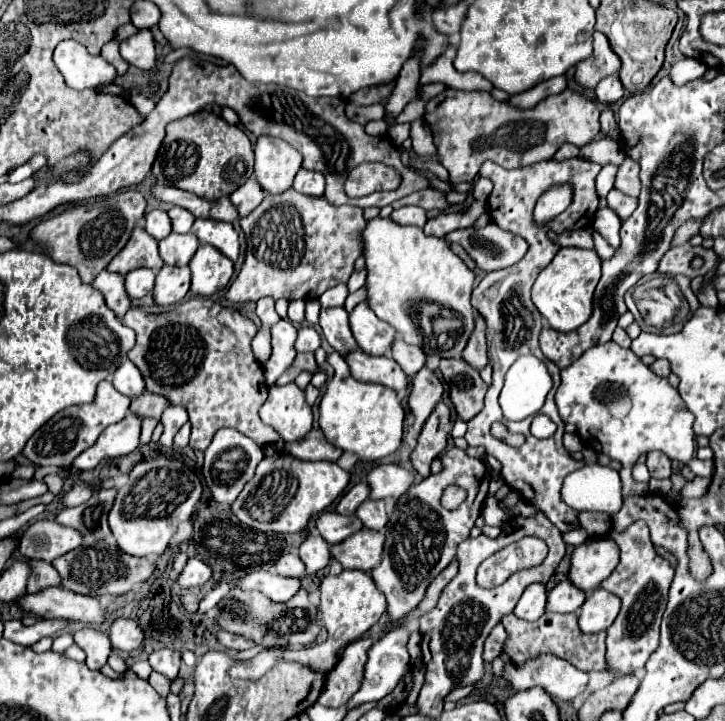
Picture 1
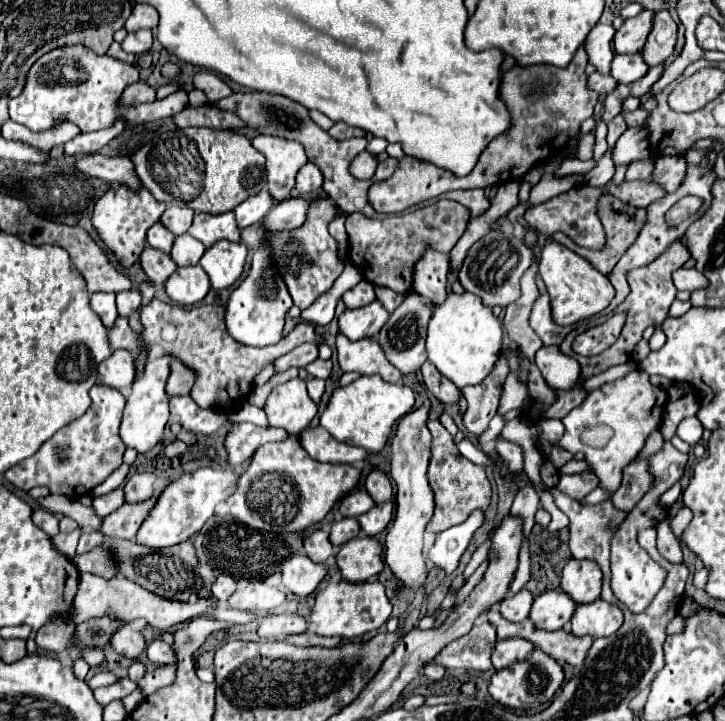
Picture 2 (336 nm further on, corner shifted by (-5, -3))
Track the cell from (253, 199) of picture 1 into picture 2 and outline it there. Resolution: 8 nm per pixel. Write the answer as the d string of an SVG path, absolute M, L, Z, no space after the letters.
M261 190L259 194L247 198L245 202L241 202L233 210L235 212L235 218L237 218L237 226L239 228L245 228L245 226L257 224L269 212L271 206L273 206L273 198L269 196L267 190Z

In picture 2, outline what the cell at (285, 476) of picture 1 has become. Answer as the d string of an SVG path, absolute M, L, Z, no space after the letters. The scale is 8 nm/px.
M289 436L287 440L283 440L279 444L261 446L255 452L255 456L249 462L249 468L239 476L235 494L231 494L227 498L227 504L231 508L231 516L235 520L241 520L249 528L255 528L261 532L275 532L275 534L303 532L309 526L321 522L327 516L327 512L335 506L335 502L357 486L359 476L361 476L361 472L357 468L353 468L351 464L319 464L319 462L315 462L303 450L303 446L299 444L299 438Z

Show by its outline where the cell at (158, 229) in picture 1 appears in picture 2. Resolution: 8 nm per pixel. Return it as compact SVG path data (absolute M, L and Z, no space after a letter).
M155 222L155 224L147 230L147 242L149 242L153 248L159 248L159 250L163 250L163 252L171 252L173 240L175 240L175 236L173 236L161 222Z

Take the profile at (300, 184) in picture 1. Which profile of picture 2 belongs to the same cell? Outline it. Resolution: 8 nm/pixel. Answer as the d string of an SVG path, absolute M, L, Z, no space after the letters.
M307 162L307 164L299 170L299 174L297 174L295 192L301 194L301 196L309 196L309 194L317 192L317 190L321 188L321 184L323 184L323 174L321 174L321 170L319 170L315 164Z

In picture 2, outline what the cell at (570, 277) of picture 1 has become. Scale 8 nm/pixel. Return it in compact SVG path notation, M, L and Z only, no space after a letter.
M551 242L541 248L541 260L539 260L539 274L547 286L547 294L551 298L551 312L553 320L559 326L575 324L579 320L585 320L593 314L599 314L609 306L609 302L615 296L615 288L607 280L605 274L595 270L583 256L567 250L563 244Z

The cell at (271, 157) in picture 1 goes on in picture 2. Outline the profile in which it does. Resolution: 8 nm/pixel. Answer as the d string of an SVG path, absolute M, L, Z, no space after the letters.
M255 136L251 144L267 158L269 194L275 200L285 200L295 188L297 172L307 164L303 146L299 146L299 142L271 136Z

